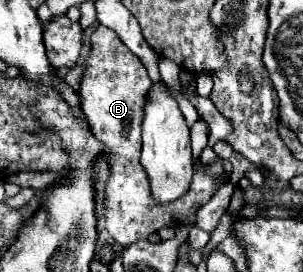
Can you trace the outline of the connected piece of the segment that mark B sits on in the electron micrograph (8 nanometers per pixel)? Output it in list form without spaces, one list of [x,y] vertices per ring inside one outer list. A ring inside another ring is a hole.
[[[98,25],[90,35],[90,57],[86,59],[86,69],[82,73],[82,83],[78,89],[80,105],[86,119],[92,125],[92,131],[104,145],[108,145],[110,157],[110,179],[106,187],[106,229],[114,237],[116,243],[128,247],[140,239],[148,239],[148,235],[156,233],[162,227],[178,227],[188,211],[202,207],[210,201],[216,191],[216,181],[222,175],[204,175],[194,173],[192,185],[184,197],[176,203],[156,205],[148,193],[148,177],[144,177],[144,169],[140,169],[140,131],[144,119],[144,97],[152,87],[152,81],[140,63],[140,59],[120,41],[120,37]]]

